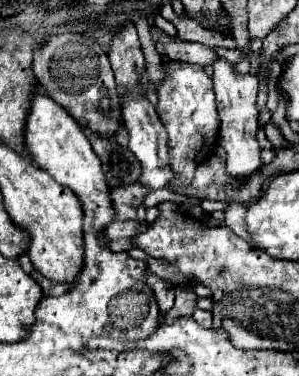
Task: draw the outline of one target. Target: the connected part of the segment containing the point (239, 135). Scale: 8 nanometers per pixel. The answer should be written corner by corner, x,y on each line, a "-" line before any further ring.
272,61
264,67
259,67
255,76
236,75
232,65
214,65
214,91
216,91
216,105
220,115
220,145
226,149
226,175
230,179
242,181
250,179
252,175
260,173
262,159
260,159
260,145
256,141
258,131
258,111
256,111
256,95
258,95
258,75
264,73
267,79
280,77
282,64

